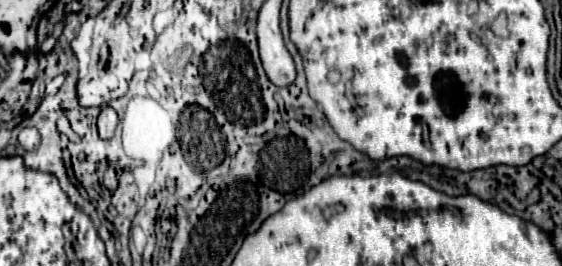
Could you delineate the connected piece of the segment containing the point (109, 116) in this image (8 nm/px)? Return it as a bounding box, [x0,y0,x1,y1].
[98,106,118,140]

